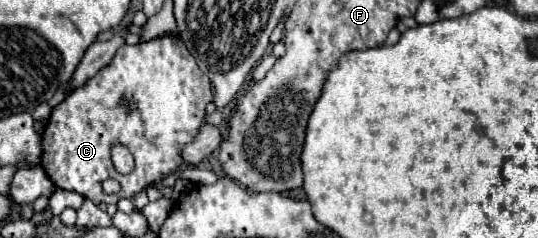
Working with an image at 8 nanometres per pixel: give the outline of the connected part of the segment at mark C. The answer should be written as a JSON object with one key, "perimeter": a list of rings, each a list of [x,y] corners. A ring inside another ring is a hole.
{"perimeter":[[[165,35],[137,45],[123,45],[119,47],[119,51],[115,53],[113,61],[107,67],[103,67],[93,79],[89,79],[83,87],[75,89],[69,97],[65,97],[63,103],[59,103],[53,109],[41,137],[43,143],[41,167],[45,169],[47,175],[51,173],[49,179],[59,189],[81,193],[95,205],[117,203],[123,197],[133,197],[141,193],[147,185],[159,183],[163,177],[167,177],[169,173],[177,171],[183,165],[181,149],[199,135],[199,129],[207,117],[205,107],[211,101],[213,101],[211,81],[205,73],[201,73],[193,55],[185,49],[181,37]],[[115,143],[129,147],[131,155],[135,157],[135,169],[129,175],[117,173],[111,163],[109,149]],[[109,177],[121,183],[121,191],[115,195],[107,195],[101,189],[101,183]]]}

